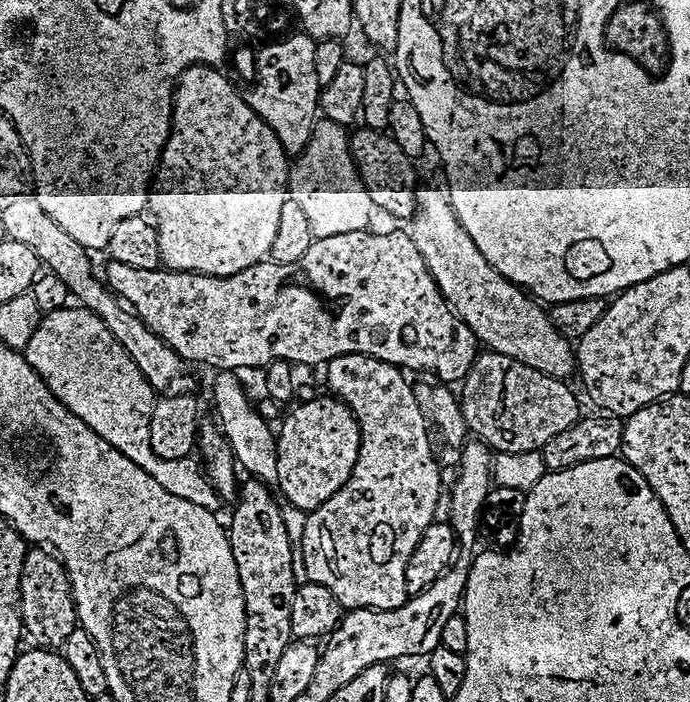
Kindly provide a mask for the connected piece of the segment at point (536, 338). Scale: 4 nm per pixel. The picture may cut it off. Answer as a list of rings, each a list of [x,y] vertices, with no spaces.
[[[417,187],[410,235],[444,300],[457,316],[462,317],[466,326],[474,330],[481,345],[486,344],[484,346],[491,351],[509,355],[542,374],[559,378],[568,378],[571,372],[573,375],[577,362],[569,337],[552,323],[551,315],[545,309],[543,312],[540,309],[543,307],[525,289],[512,284],[486,262],[470,234],[466,234],[458,222],[443,187]]]

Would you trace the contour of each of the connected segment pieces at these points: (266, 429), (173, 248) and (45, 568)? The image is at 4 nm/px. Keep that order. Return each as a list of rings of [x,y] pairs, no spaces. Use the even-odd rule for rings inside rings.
[[[224,370],[212,384],[212,400],[216,403],[216,416],[221,432],[227,439],[239,467],[248,472],[253,479],[263,481],[272,486],[276,484],[278,476],[277,446],[273,427],[269,421],[261,418],[257,407],[250,400],[239,380],[237,373]]]
[[[191,64],[176,82],[172,94],[172,129],[168,141],[160,151],[160,162],[154,173],[157,181],[168,180],[168,188],[162,189],[161,192],[153,191],[150,196],[150,212],[152,208],[150,216],[157,230],[161,265],[173,272],[195,272],[197,276],[233,276],[250,266],[267,261],[270,246],[274,246],[274,234],[278,231],[282,202],[289,199],[289,171],[290,157],[285,152],[282,142],[278,142],[274,130],[270,130],[270,126],[266,126],[266,122],[262,122],[262,118],[258,118],[258,114],[250,110],[250,106],[237,92],[231,79],[219,67],[210,64]]]
[[[29,547],[22,562],[20,579],[20,619],[25,633],[33,636],[35,643],[56,650],[64,645],[70,630],[78,627],[76,603],[68,581],[68,571],[60,563],[60,557],[47,547]]]

